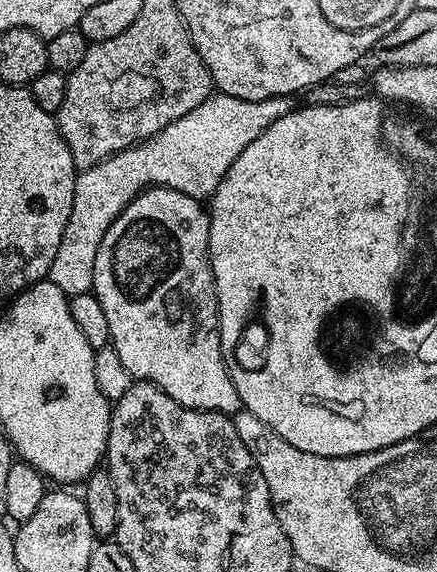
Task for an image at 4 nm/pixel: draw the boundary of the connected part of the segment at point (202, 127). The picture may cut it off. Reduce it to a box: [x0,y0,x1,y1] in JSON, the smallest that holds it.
[47,92,293,295]

